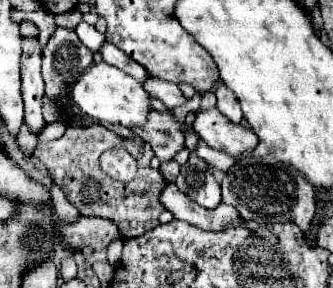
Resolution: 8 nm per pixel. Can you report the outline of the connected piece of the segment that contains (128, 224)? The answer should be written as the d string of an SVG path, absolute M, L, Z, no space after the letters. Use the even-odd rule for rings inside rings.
M92 124L86 128L78 128L78 126L70 128L68 126L62 138L46 142L46 144L38 142L38 146L34 148L34 156L48 168L54 184L58 184L64 190L68 202L72 206L76 206L82 216L108 218L122 230L122 234L126 238L142 236L160 224L158 218L164 212L160 194L162 194L162 188L166 188L166 180L162 178L158 166L154 166L154 162L156 162L154 150L138 136L132 140L124 140L124 138L116 136L112 130L104 128L102 124ZM114 146L128 148L130 156L138 164L138 176L128 184L106 176L98 168L100 154Z

